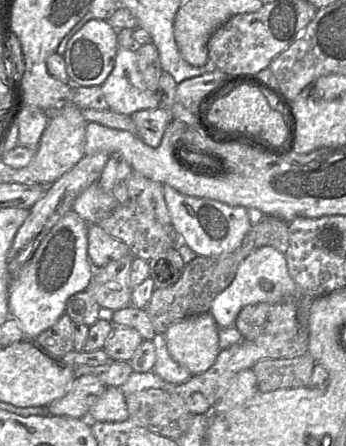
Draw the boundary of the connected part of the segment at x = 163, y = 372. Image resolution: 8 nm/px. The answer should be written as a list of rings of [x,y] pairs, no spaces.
[[[156,333],[151,341],[156,350],[156,362],[152,371],[168,384],[182,384],[187,381],[192,374],[170,356],[164,333]]]

